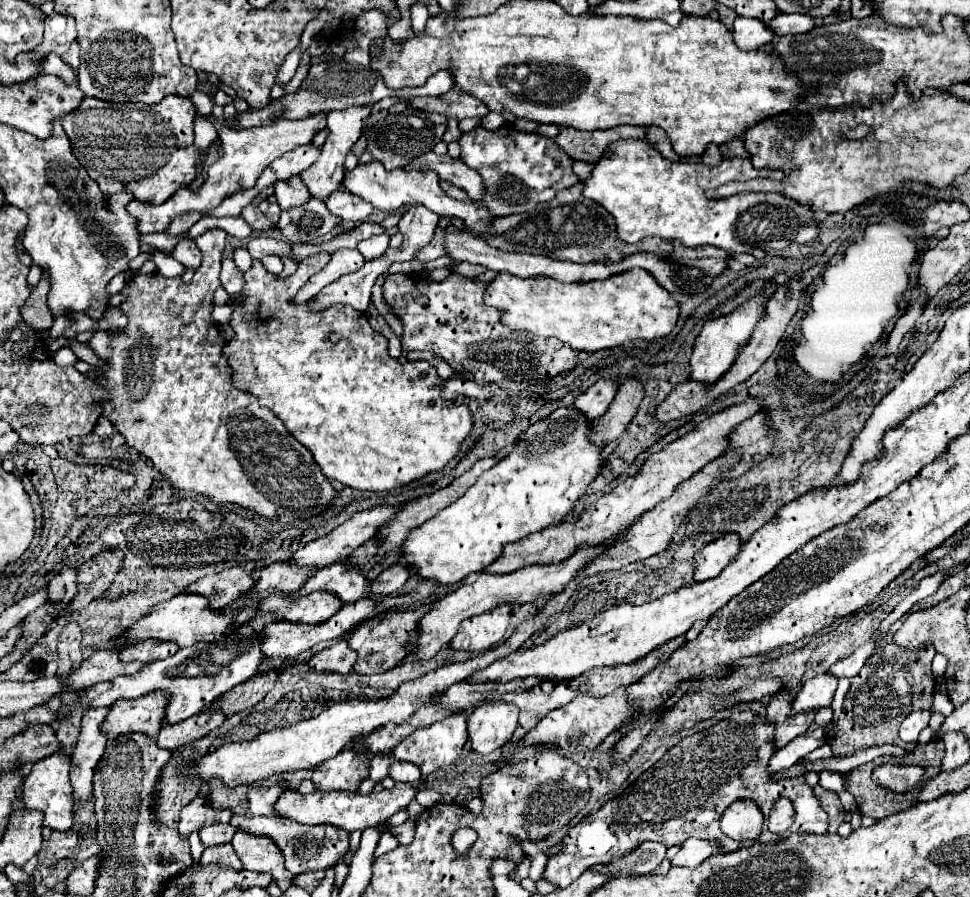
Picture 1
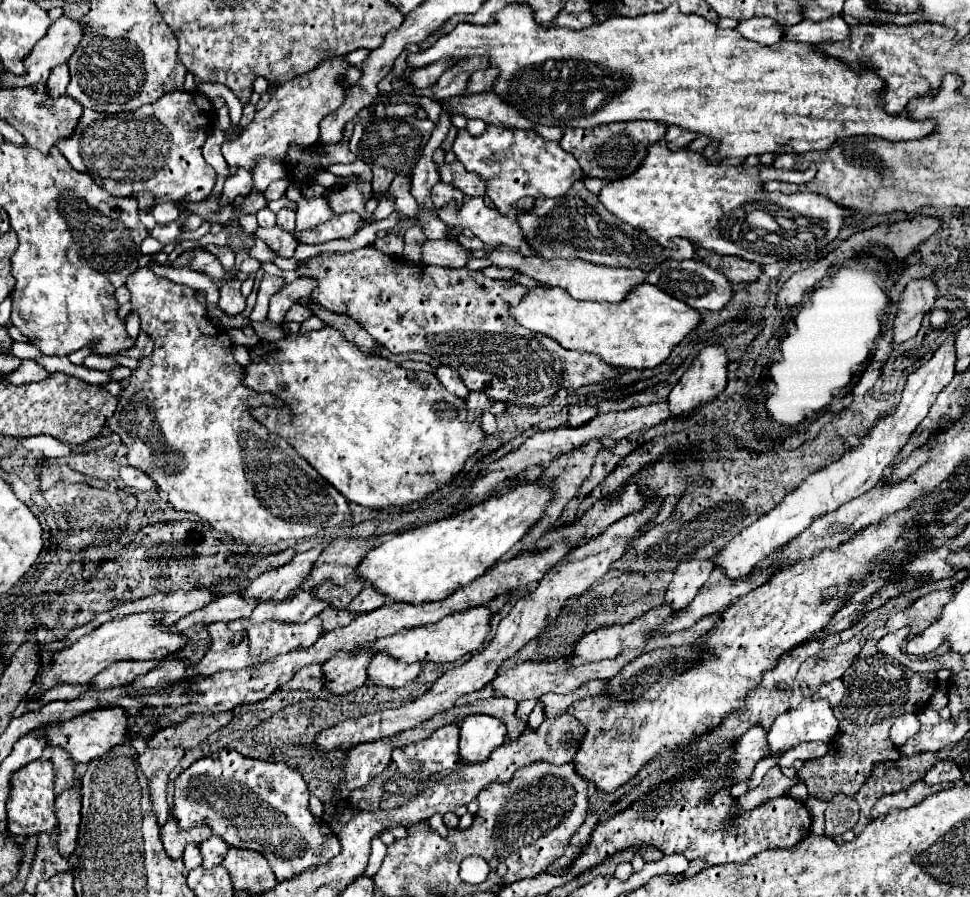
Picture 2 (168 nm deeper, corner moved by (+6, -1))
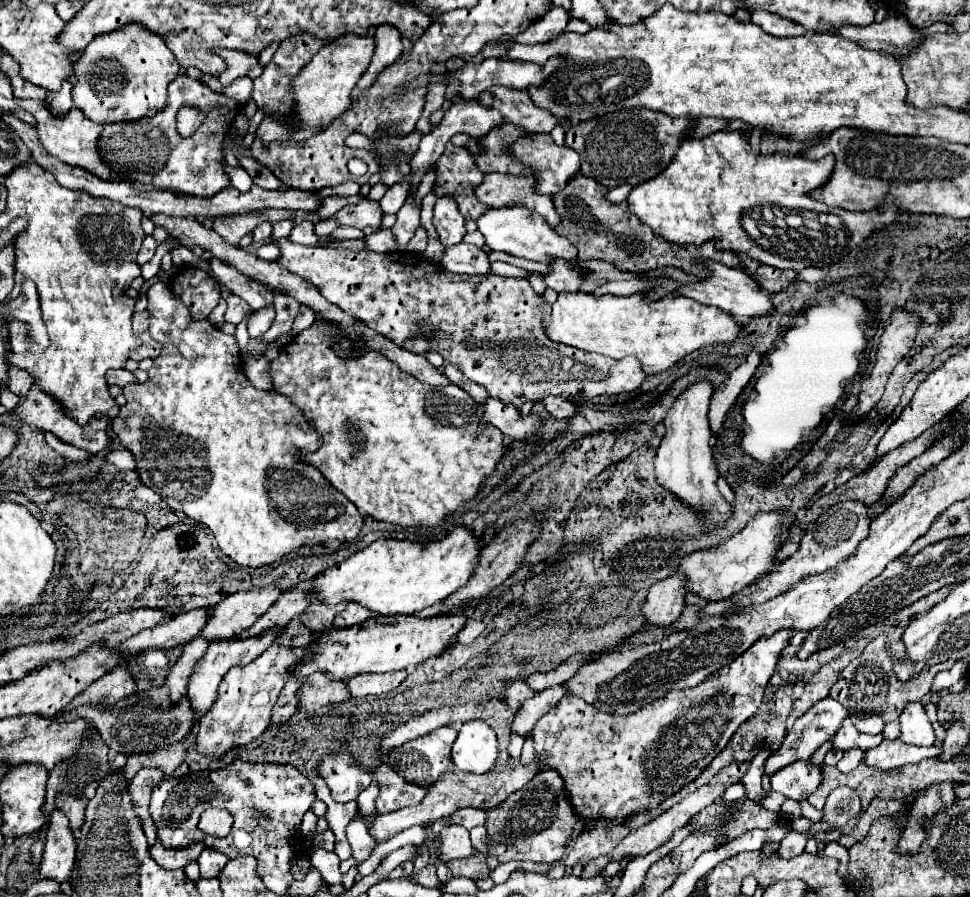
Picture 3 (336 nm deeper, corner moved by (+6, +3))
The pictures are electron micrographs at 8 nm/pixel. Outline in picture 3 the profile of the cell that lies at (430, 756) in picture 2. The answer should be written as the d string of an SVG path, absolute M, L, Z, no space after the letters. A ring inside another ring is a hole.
M442 726L438 730L434 730L432 734L420 736L412 742L406 742L404 746L392 750L392 754L388 754L388 764L392 770L396 770L406 782L410 784L418 784L418 786L432 786L438 778L442 778L446 772L452 770L452 758L450 758L450 748L456 740L456 730L452 730L450 726Z

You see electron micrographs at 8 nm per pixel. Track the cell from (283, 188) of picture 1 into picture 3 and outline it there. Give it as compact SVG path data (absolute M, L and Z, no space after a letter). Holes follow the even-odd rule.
M280 220L280 222L274 222L272 224L272 242L276 242L276 238L286 238L288 234L290 234L290 230L292 230L292 226L294 226L294 222L292 220Z

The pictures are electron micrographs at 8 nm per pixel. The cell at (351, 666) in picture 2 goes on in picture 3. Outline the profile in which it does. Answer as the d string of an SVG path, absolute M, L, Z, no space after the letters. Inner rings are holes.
M312 674L298 690L298 710L318 710L326 704L346 702L350 698L344 682L334 682L326 674Z

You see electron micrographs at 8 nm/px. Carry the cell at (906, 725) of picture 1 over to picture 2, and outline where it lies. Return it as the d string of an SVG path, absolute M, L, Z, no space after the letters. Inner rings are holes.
M902 714L890 728L890 738L896 746L902 746L908 738L912 738L920 730L920 722L916 714Z

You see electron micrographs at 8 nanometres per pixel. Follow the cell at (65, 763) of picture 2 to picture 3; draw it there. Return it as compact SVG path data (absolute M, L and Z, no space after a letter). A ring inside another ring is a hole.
M58 794L58 800L56 800L56 806L66 812L68 820L70 820L70 828L74 830L74 834L80 830L80 826L84 824L84 808L86 808L86 802L80 802L78 798L70 798L70 796L64 796L64 794Z

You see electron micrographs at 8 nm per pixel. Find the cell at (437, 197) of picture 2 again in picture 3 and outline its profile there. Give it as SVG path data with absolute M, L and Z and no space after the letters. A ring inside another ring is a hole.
M438 198L434 206L434 226L444 248L458 244L464 234L464 216L460 216L458 206L452 198Z

